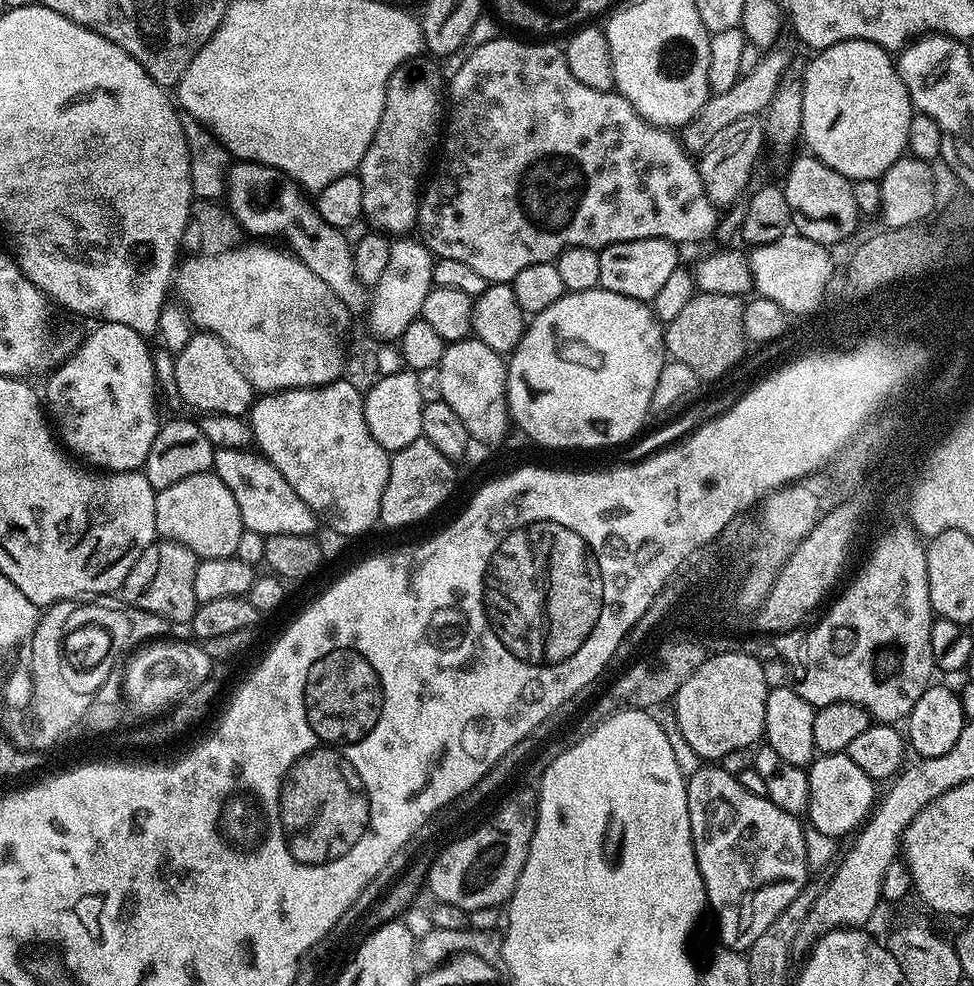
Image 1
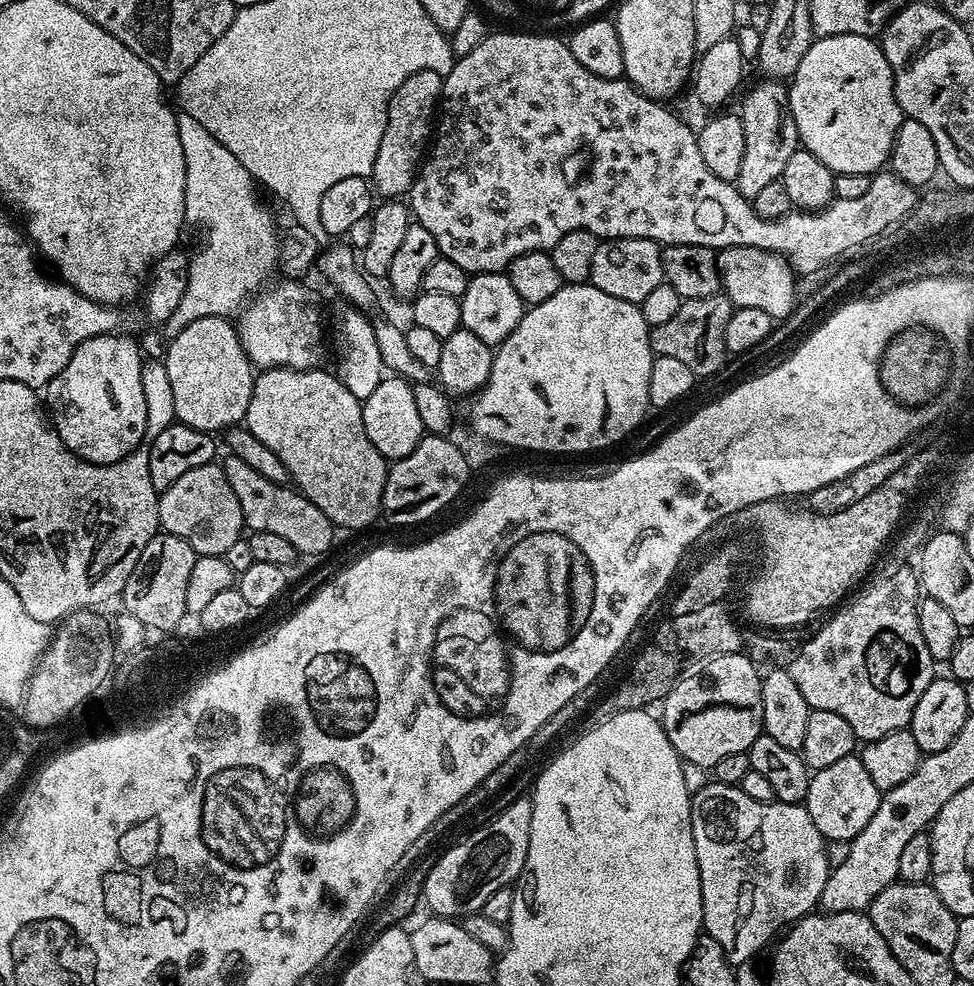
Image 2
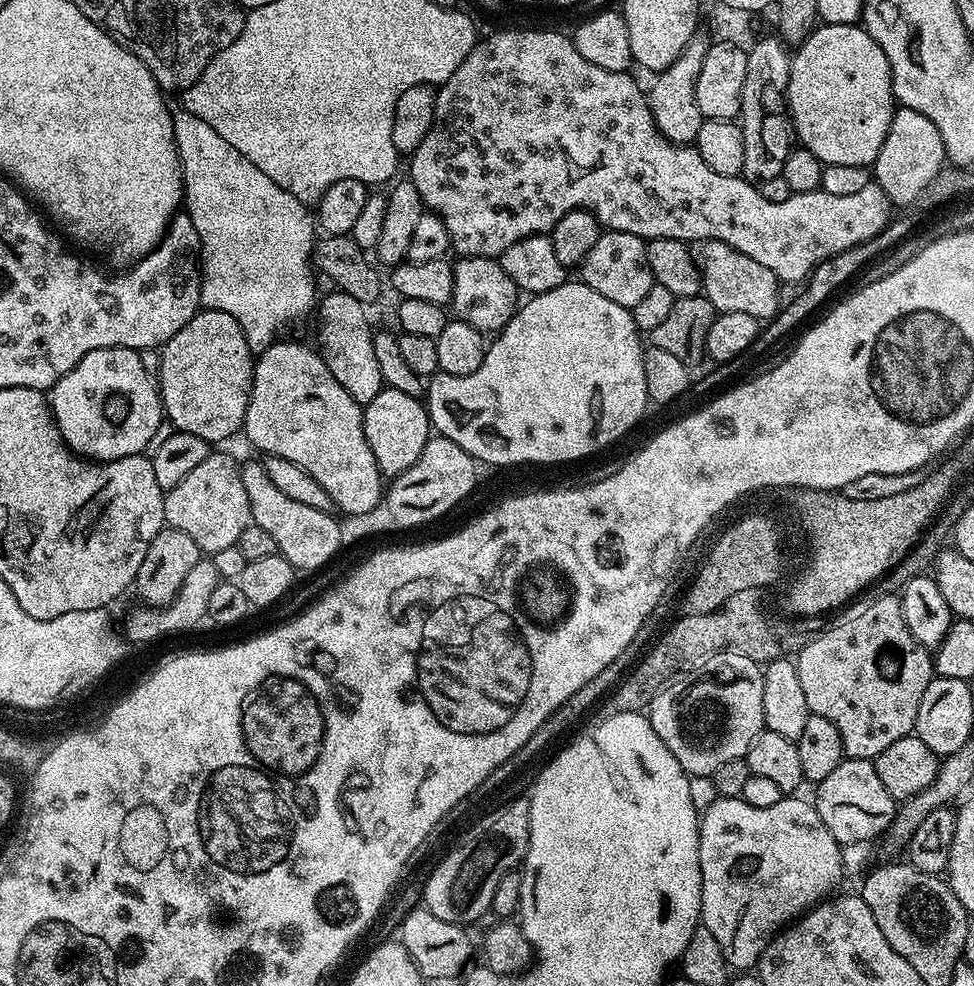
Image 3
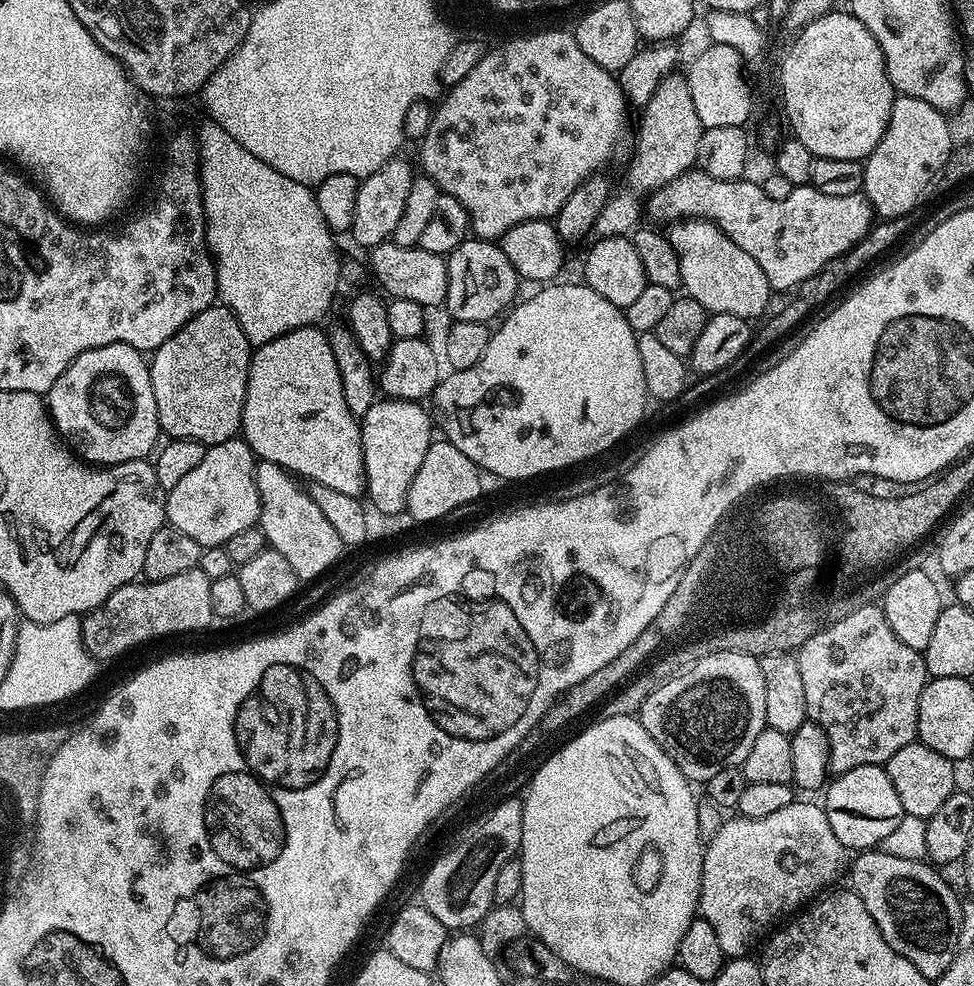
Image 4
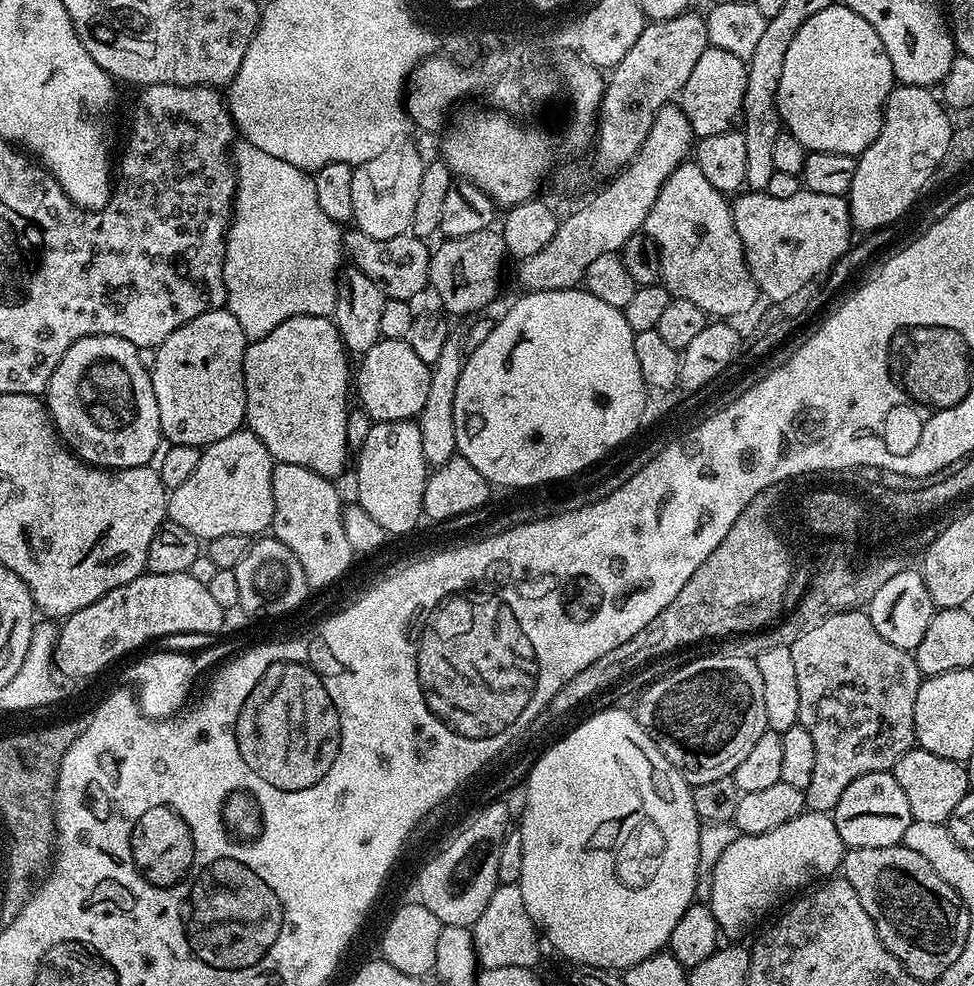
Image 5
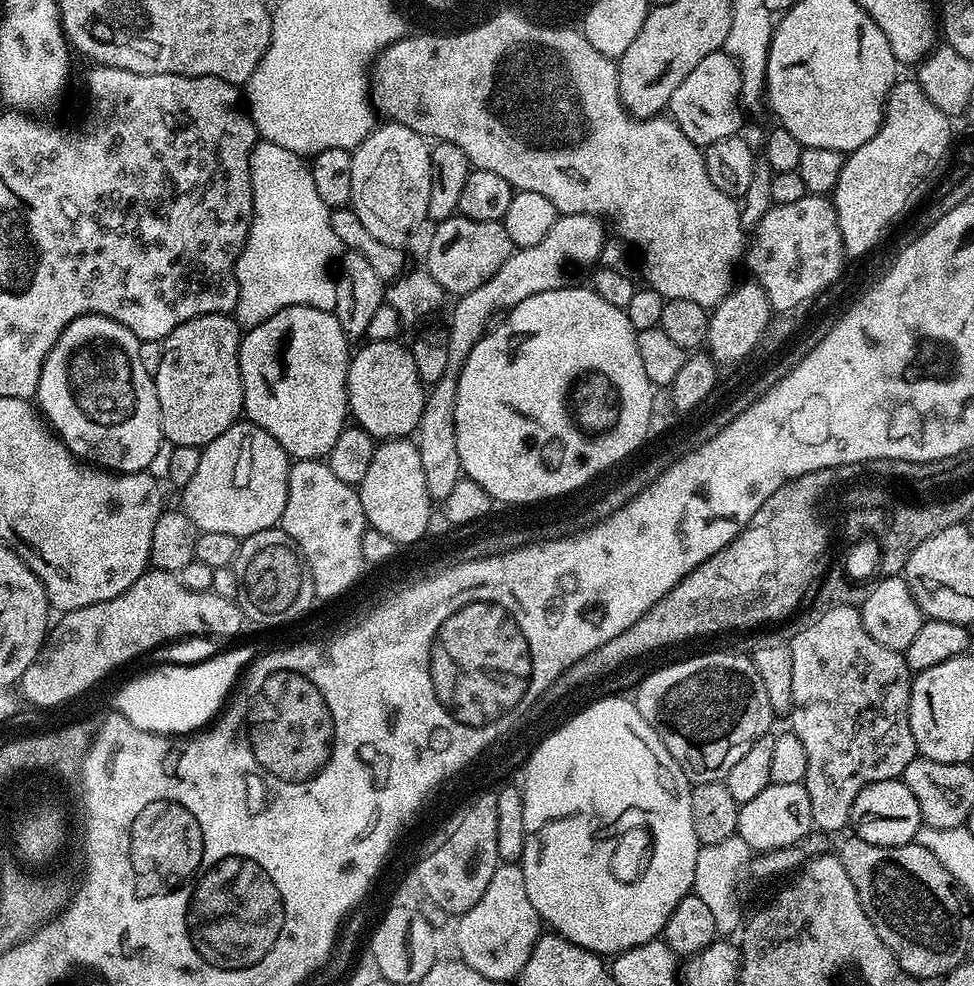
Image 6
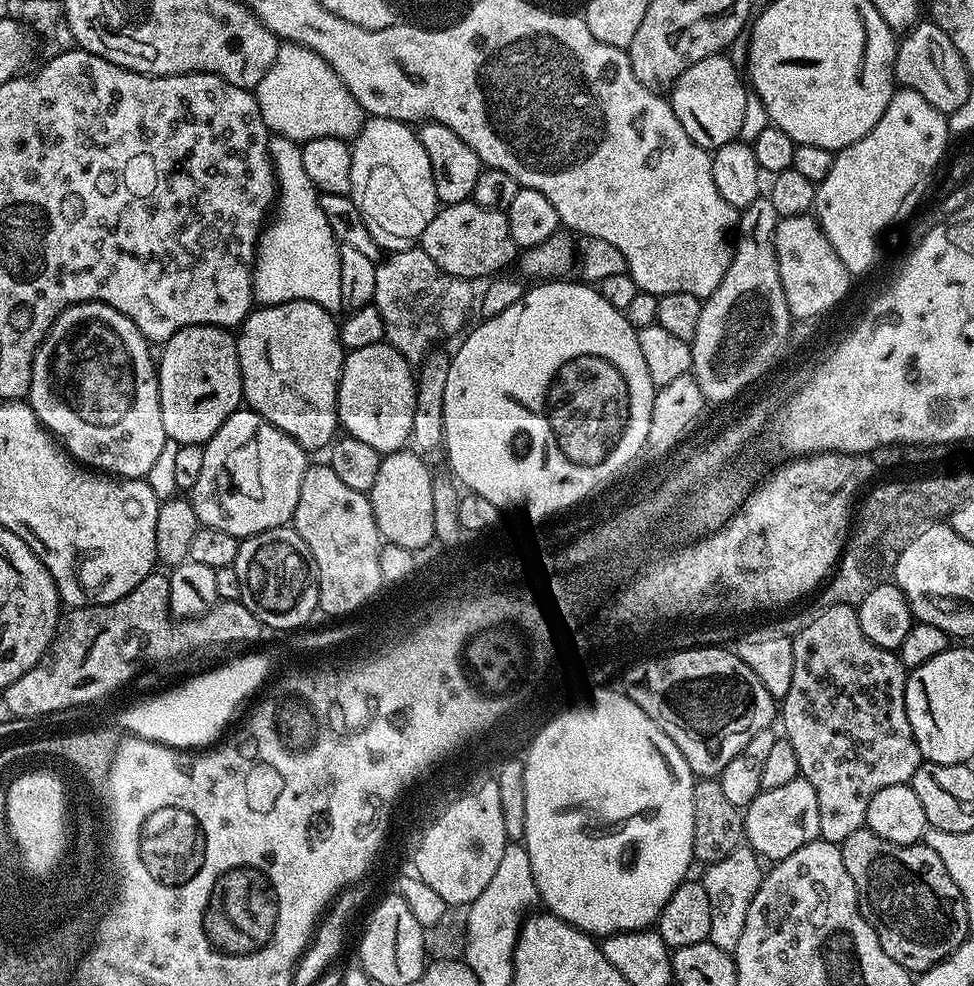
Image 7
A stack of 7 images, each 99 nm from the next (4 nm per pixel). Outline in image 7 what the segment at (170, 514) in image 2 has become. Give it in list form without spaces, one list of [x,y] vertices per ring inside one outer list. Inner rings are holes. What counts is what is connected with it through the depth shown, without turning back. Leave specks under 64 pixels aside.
[[[237,410],[222,422],[203,449],[202,471],[190,493],[194,514],[198,514],[203,527],[226,530],[226,534],[243,538],[271,528],[285,527],[291,521],[298,506],[298,493],[302,490],[302,474],[306,474],[310,457],[303,446],[290,438],[290,434],[278,430],[278,426],[266,422],[266,418],[256,412]]]

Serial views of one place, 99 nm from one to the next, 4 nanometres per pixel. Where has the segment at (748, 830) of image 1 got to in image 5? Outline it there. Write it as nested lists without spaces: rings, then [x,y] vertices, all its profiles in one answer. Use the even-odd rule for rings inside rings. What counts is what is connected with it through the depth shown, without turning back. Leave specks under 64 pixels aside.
[[[805,810],[798,818],[790,818],[790,822],[774,826],[774,830],[766,830],[766,834],[737,835],[713,866],[710,879],[712,892],[706,899],[721,933],[725,937],[742,935],[747,928],[754,927],[775,904],[783,905],[791,892],[799,893],[839,873],[845,851],[838,826],[834,826],[827,812]]]

